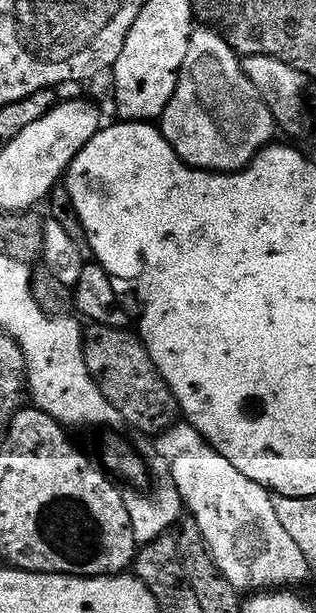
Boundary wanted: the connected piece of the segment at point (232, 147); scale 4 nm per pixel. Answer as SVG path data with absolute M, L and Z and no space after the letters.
M198 29L190 36L188 57L184 57L176 93L162 114L160 130L174 152L190 167L197 171L233 173L244 170L262 150L275 142L276 124L264 97L260 97L260 89L248 81L242 59L228 45L226 36L214 29Z

